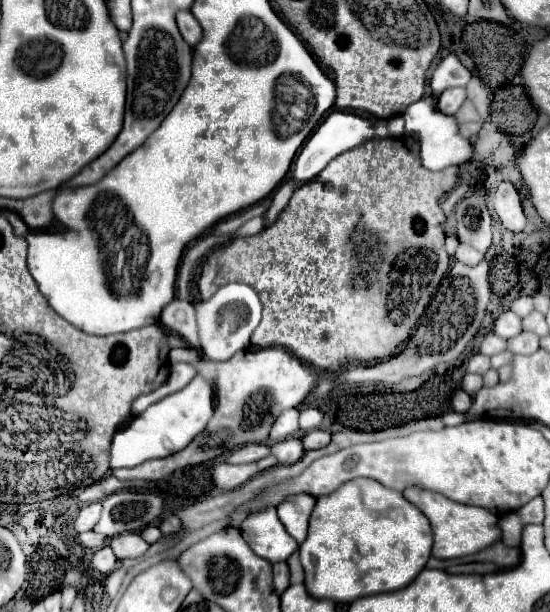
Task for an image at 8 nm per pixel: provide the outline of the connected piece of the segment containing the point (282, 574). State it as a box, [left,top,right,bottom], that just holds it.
[273,562,289,594]

